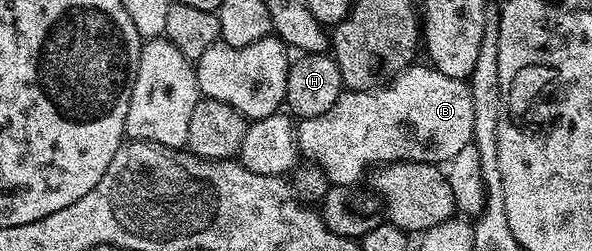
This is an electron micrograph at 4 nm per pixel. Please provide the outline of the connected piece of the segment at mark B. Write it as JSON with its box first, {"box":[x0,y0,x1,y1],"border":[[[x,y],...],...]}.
{"box":[295,65,473,187],"border":[[[412,65],[406,67],[394,79],[384,83],[382,87],[376,87],[373,91],[344,90],[343,94],[337,97],[337,101],[333,101],[333,106],[330,109],[325,109],[325,113],[321,113],[317,117],[299,119],[295,128],[295,140],[299,142],[300,156],[304,160],[319,164],[319,168],[323,170],[327,180],[336,187],[350,187],[358,184],[357,181],[362,177],[363,170],[365,170],[365,175],[368,169],[378,169],[388,163],[433,163],[436,165],[450,163],[453,157],[457,157],[457,153],[461,153],[461,149],[465,149],[465,145],[473,142],[473,101],[471,100],[471,89],[464,80],[445,77],[445,73],[441,73],[436,67],[430,65],[422,66]]]}

